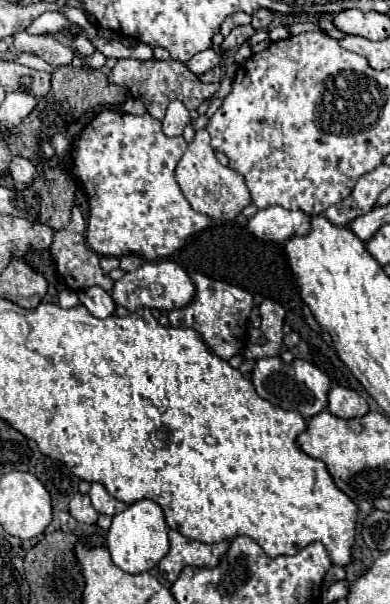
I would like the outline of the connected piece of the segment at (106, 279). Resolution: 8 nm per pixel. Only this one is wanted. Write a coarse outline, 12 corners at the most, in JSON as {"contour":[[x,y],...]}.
{"contour":[[73,207],[71,221],[55,233],[51,255],[71,289],[113,279],[85,241],[85,219]]}

